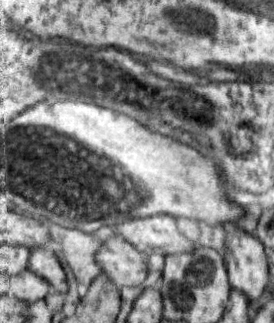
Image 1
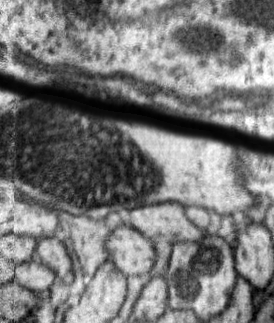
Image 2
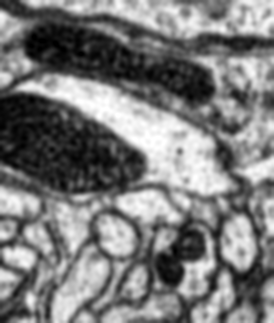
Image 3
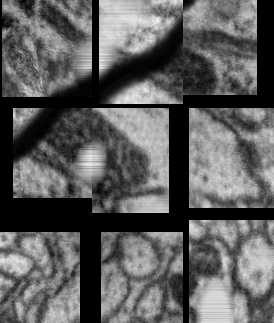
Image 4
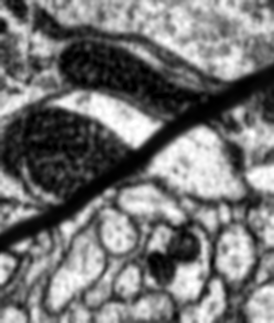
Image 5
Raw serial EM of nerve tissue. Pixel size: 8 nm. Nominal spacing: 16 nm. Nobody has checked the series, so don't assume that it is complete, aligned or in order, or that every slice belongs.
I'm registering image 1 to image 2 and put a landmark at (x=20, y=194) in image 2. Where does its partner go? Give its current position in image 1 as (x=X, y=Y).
(x=13, y=207)

